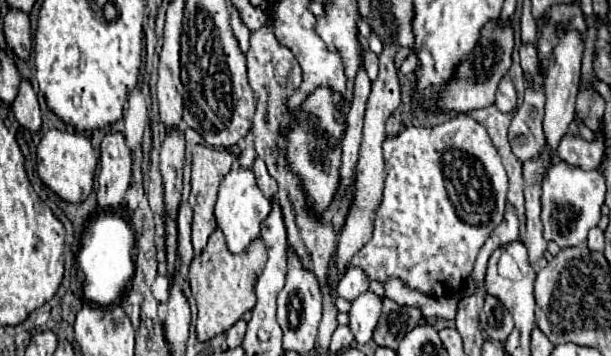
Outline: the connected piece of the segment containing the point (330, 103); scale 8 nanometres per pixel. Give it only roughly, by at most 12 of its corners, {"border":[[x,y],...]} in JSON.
{"border":[[316,89],[302,105],[314,113],[320,127],[342,137],[346,125],[334,117],[340,97],[330,89]]}

